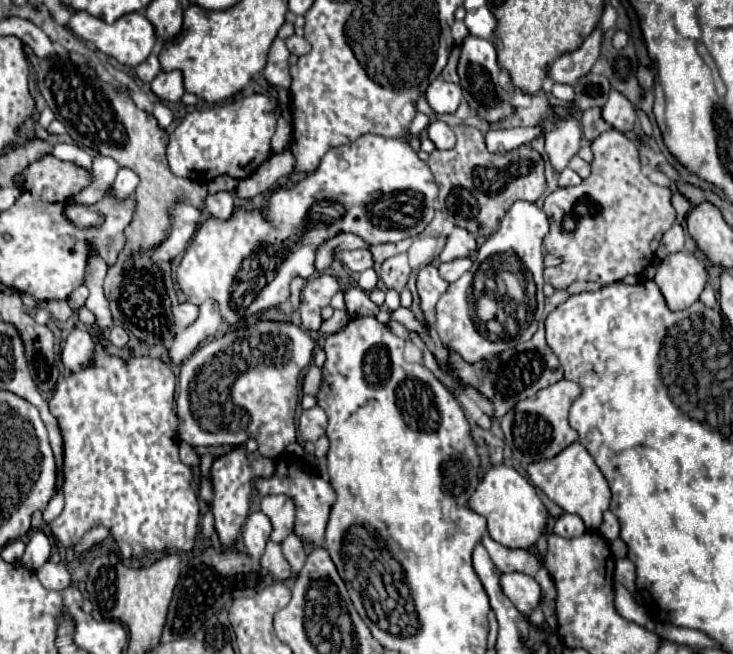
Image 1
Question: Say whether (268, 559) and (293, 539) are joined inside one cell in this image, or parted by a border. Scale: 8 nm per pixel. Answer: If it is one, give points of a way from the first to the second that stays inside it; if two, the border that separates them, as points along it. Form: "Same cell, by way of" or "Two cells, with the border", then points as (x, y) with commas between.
Two cells, with the border (281, 543), (283, 554), (285, 555), (285, 558), (287, 558), (289, 564), (291, 565), (292, 580)

